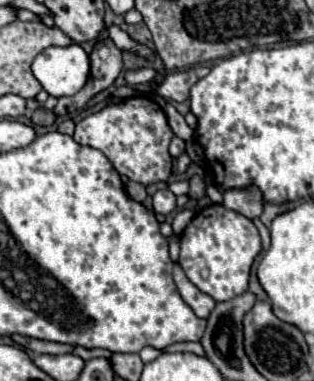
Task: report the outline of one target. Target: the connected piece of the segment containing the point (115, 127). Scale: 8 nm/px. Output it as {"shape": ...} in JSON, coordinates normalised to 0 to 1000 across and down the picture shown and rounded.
{"shape":[[[420,252],[331,289],[268,310],[242,325],[236,367],[268,383],[318,394],[350,430],[395,462],[459,488],[529,478],[548,451],[548,409],[535,404],[535,378],[554,362],[522,289],[465,252]]]}

